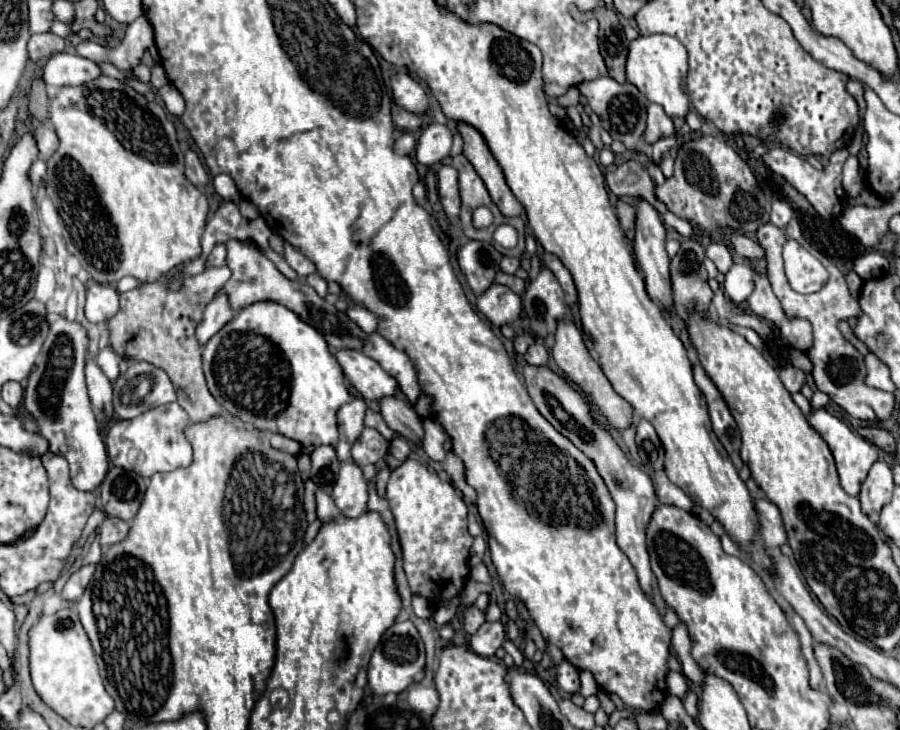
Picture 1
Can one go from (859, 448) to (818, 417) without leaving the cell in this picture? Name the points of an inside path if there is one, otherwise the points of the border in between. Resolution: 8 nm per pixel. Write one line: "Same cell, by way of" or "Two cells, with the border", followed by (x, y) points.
Same cell, by way of (854, 444)

